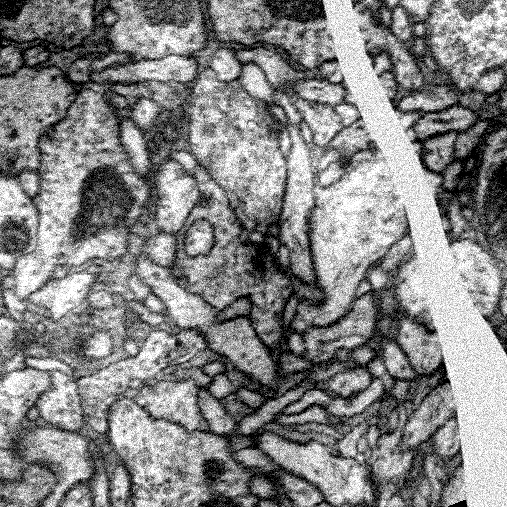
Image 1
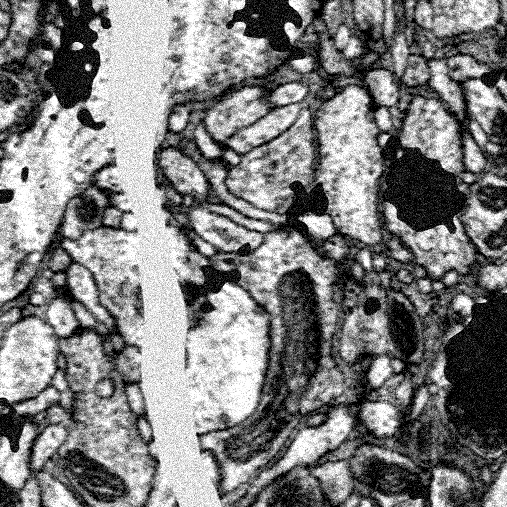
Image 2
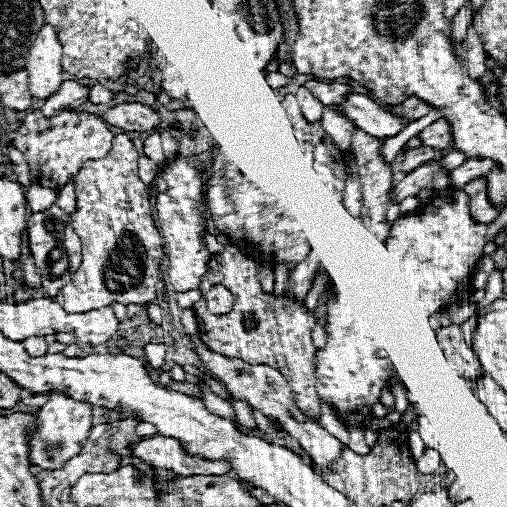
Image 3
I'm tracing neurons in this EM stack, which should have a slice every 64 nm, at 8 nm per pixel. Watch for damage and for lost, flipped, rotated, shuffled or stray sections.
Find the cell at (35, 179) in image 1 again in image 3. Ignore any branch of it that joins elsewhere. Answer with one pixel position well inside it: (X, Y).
(66, 201)

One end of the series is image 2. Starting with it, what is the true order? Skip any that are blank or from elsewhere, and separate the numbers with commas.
2, 3, 1

